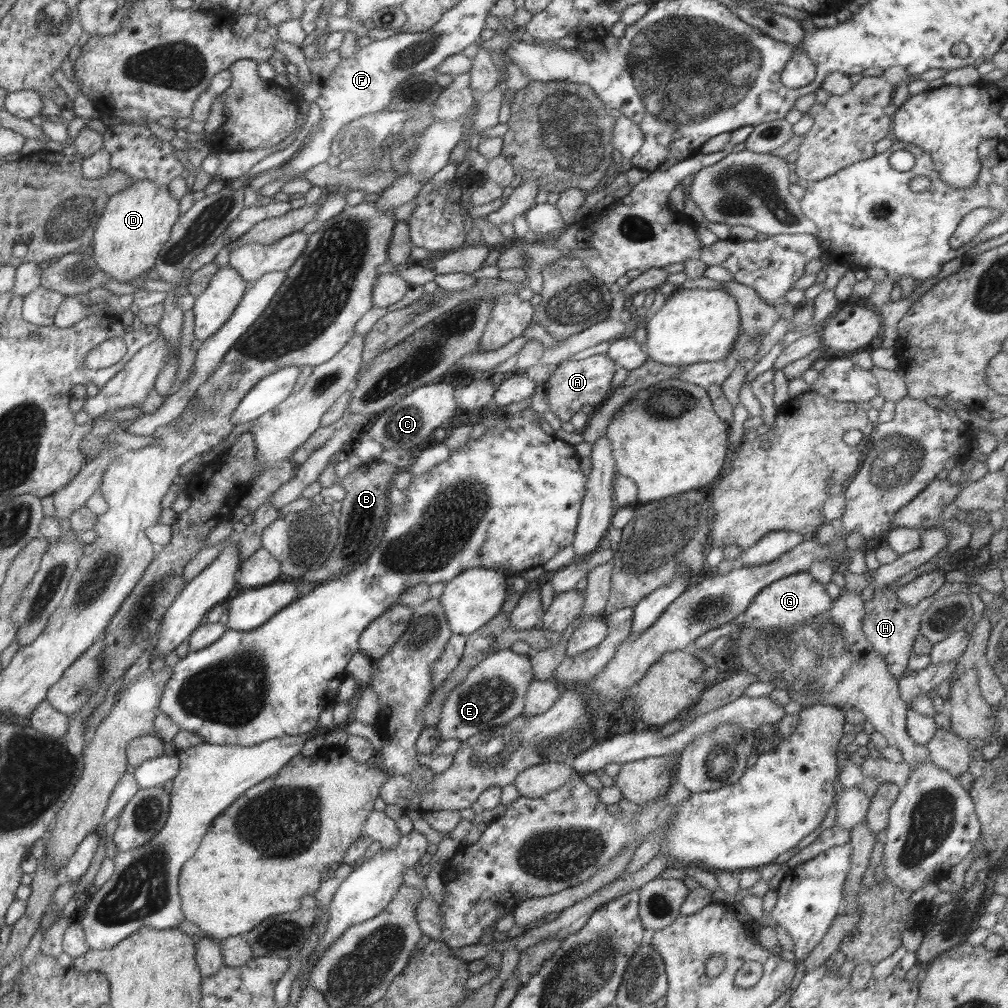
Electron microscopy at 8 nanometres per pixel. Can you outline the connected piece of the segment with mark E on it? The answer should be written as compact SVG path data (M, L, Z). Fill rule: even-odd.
M510 649L493 652L466 673L465 679L449 693L434 727L442 740L457 738L459 742L489 727L501 727L522 714L528 685L534 680L530 654L515 654Z

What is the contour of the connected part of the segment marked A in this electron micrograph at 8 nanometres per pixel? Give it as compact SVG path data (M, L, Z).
M606 353L595 354L578 361L560 362L543 385L547 392L548 409L564 423L568 422L584 404L601 405L613 390L609 382L616 367L617 364Z

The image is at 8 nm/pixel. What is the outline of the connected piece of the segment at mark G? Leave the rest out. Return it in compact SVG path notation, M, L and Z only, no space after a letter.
M807 571L797 572L767 584L761 589L749 607L741 614L740 624L743 628L755 632L784 630L789 624L799 623L807 618L831 609L833 599L829 597L825 586L817 582Z

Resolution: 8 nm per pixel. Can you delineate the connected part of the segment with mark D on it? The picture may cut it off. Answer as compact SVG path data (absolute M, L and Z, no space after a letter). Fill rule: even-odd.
M147 180L133 181L128 188L120 190L109 198L104 212L95 225L89 255L93 258L96 269L117 283L131 282L140 275L150 272L154 269L159 249L167 242L178 216L178 201L169 195L166 187L158 186Z

